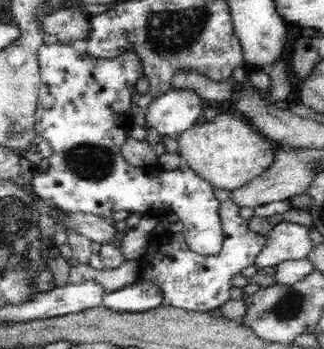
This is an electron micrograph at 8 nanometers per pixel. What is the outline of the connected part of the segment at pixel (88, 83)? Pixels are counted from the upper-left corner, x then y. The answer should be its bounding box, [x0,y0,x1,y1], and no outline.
[34,40,223,256]

